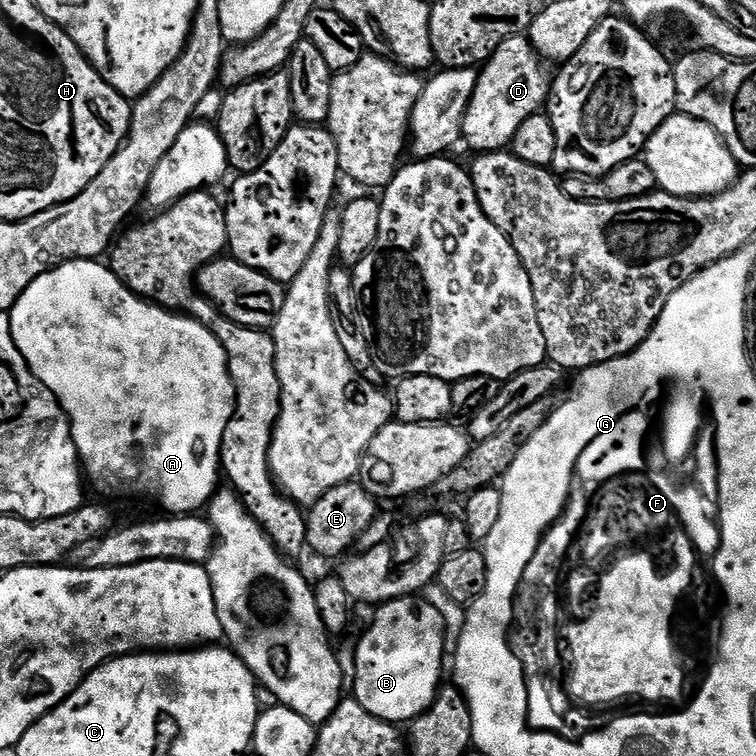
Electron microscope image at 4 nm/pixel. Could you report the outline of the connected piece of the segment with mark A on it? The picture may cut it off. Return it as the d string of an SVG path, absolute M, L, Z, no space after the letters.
M94 259L94 260L69 260L69 261L68 261L68 263L66 263L66 264L59 264L59 266L57 266L57 268L51 268L51 270L49 270L49 272L47 272L47 273L46 273L46 274L42 274L42 275L41 275L41 276L39 276L39 277L38 277L38 278L34 278L34 282L30 282L30 286L26 286L26 290L25 290L25 291L24 291L24 293L22 293L22 294L21 294L21 295L20 295L20 297L19 297L19 298L18 298L18 302L17 302L17 303L16 303L16 305L14 305L14 306L13 306L13 308L12 308L12 311L11 311L11 313L10 313L10 315L11 315L11 318L12 318L12 337L13 337L13 338L14 338L14 342L15 342L15 343L16 343L16 345L17 345L17 346L18 346L18 350L19 350L19 351L20 351L20 353L21 353L21 354L22 354L22 358L26 358L26 362L27 362L27 363L28 363L28 365L29 365L29 366L30 366L30 370L31 370L31 371L32 371L32 372L33 372L33 373L34 373L34 375L35 375L35 376L36 376L36 377L37 377L37 378L38 378L38 379L39 379L39 380L40 380L40 381L41 381L41 382L42 382L42 386L46 386L46 387L47 387L47 388L48 388L48 389L49 389L49 390L51 390L51 392L52 392L52 393L53 393L53 394L54 394L54 398L55 398L55 399L56 399L56 401L58 401L58 402L59 402L59 404L60 404L60 405L62 405L62 406L63 406L63 408L64 408L64 412L65 412L65 413L66 413L66 415L68 415L68 421L69 421L69 422L70 422L70 426L71 426L71 427L72 427L72 437L73 437L73 438L74 438L74 446L75 446L75 447L76 447L76 452L77 452L77 453L78 453L78 454L79 454L79 455L80 455L80 463L81 463L81 465L82 465L82 468L83 468L83 471L84 471L84 472L85 472L85 473L86 473L86 476L87 476L87 479L88 479L88 476L89 476L89 478L90 478L90 479L92 479L92 484L93 484L93 486L94 486L94 487L96 487L96 488L97 488L97 490L98 490L98 491L100 491L100 492L113 492L113 494L114 494L114 495L116 495L116 496L149 496L149 498L150 498L150 499L152 499L152 500L157 500L157 502L158 502L158 503L160 503L160 504L161 504L161 506L162 506L162 507L164 507L164 508L165 508L165 510L166 510L166 511L165 511L165 513L168 513L168 514L196 514L196 513L199 513L199 512L200 512L200 511L201 511L201 509L203 509L203 508L204 508L204 507L205 507L205 505L207 505L207 503L208 503L208 501L209 501L209 500L211 500L211 498L212 498L212 496L213 496L213 495L214 495L214 493L216 493L216 492L217 492L217 490L218 490L218 485L219 485L219 484L220 484L220 483L221 483L221 481L220 481L220 482L219 482L219 480L222 480L222 469L221 469L221 467L220 467L220 447L221 447L221 446L222 446L222 434L226 434L226 426L227 426L227 425L228 425L228 423L229 423L229 422L230 422L230 418L231 418L231 417L232 417L232 415L233 415L233 414L234 414L234 410L235 410L235 409L236 409L236 387L235 387L235 386L234 386L234 382L233 382L233 381L232 381L232 375L231 375L231 374L230 374L230 370L229 370L229 369L228 369L228 355L227 355L227 354L226 354L226 350L225 350L225 349L224 349L224 347L223 347L223 346L222 346L222 342L218 342L218 338L217 338L217 337L216 337L216 335L215 335L215 334L214 334L214 333L213 333L213 332L211 332L211 331L210 331L210 330L209 330L209 329L208 329L208 328L207 328L207 327L206 327L206 326L202 326L202 325L201 325L201 324L199 324L199 322L198 322L198 321L197 321L197 320L191 320L191 319L190 319L190 318L189 318L189 316L185 316L185 315L183 315L183 314L181 314L181 313L178 313L178 312L169 312L169 311L168 311L168 309L167 309L167 308L159 308L159 307L158 307L158 305L156 305L156 304L152 304L152 303L150 303L150 302L149 302L149 300L144 300L144 299L143 299L143 298L142 298L142 297L141 297L141 296L136 296L136 295L134 295L134 294L133 294L133 292L131 292L131 290L130 290L130 289L129 289L129 288L128 288L128 287L127 287L127 286L126 286L126 285L125 285L125 284L123 284L123 283L122 283L122 281L120 281L120 280L119 280L119 278L118 278L118 277L116 277L116 275L115 275L115 274L114 274L114 273L112 273L112 270L111 270L111 267L109 267L109 265L108 265L108 264L107 264L107 263L104 263L104 264L100 264L100 263L104 263L104 262L101 262L101 261L100 261L100 260L99 260L99 259Z

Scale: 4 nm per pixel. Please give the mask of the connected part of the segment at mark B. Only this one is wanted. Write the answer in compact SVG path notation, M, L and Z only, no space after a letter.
M403 596L397 600L387 600L375 609L376 617L372 625L364 632L360 645L354 648L356 658L356 677L350 681L354 699L374 718L389 720L397 726L416 720L436 701L436 694L442 687L440 675L444 672L444 648L446 649L446 633L444 619L426 598Z

